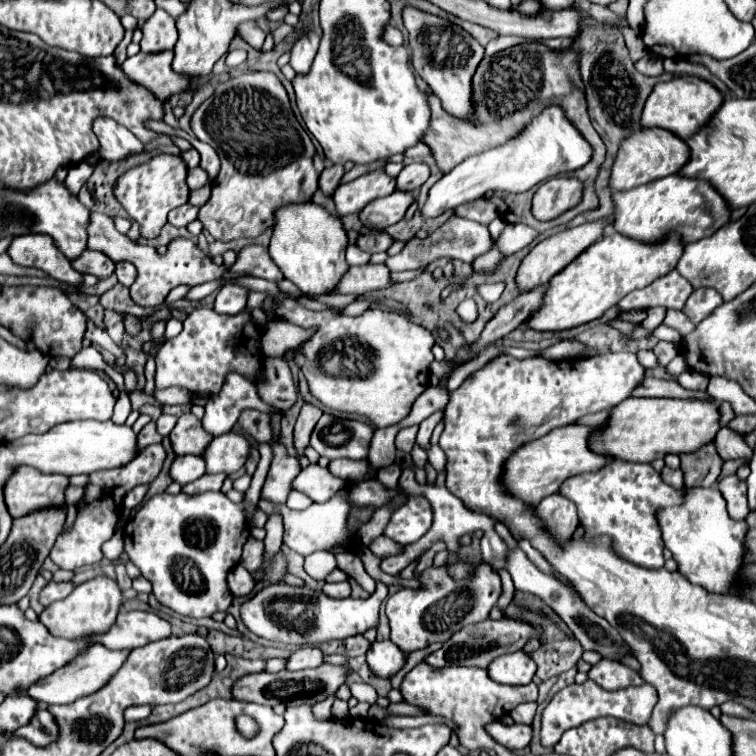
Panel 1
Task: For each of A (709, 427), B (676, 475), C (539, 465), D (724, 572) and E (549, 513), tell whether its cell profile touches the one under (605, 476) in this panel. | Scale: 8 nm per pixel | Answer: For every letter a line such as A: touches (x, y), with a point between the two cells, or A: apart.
A: touches (630, 461)
B: touches (668, 483)
C: touches (584, 472)
D: touches (665, 508)
E: touches (573, 503)

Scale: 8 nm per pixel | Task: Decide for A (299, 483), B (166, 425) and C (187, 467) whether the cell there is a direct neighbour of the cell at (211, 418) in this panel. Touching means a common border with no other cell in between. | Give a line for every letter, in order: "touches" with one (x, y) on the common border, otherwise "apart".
A: apart
B: apart
C: apart

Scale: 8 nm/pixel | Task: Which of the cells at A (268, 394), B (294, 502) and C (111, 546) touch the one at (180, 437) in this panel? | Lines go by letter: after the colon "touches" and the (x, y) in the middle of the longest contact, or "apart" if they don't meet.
A: apart
B: apart
C: apart

